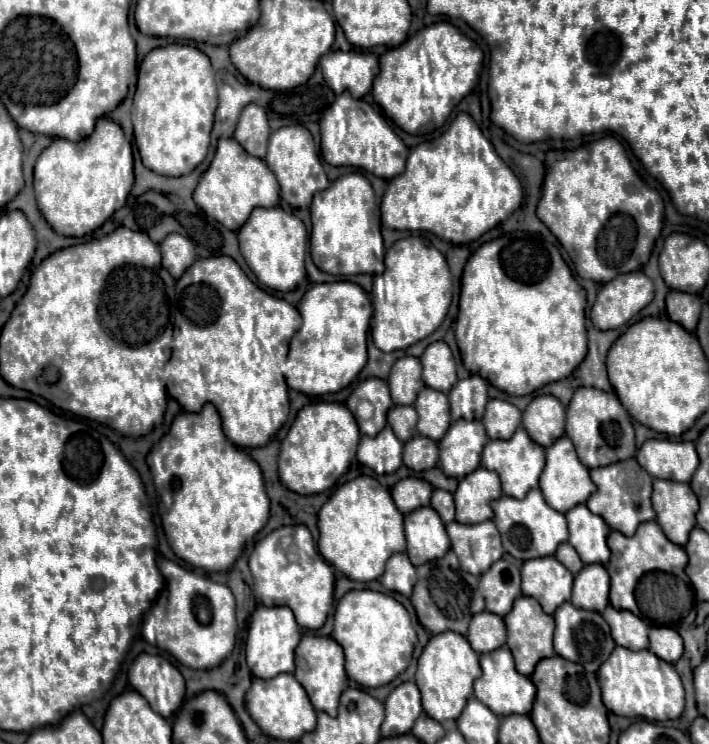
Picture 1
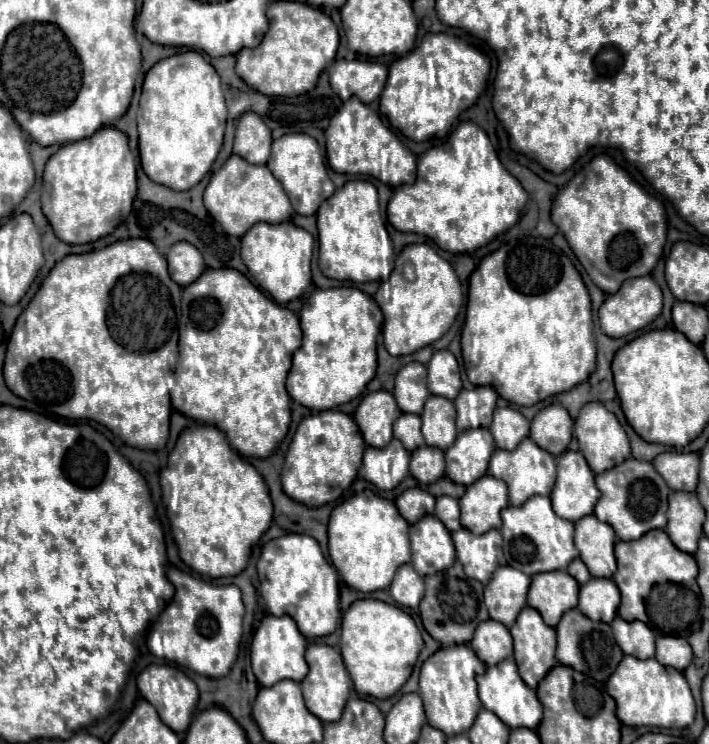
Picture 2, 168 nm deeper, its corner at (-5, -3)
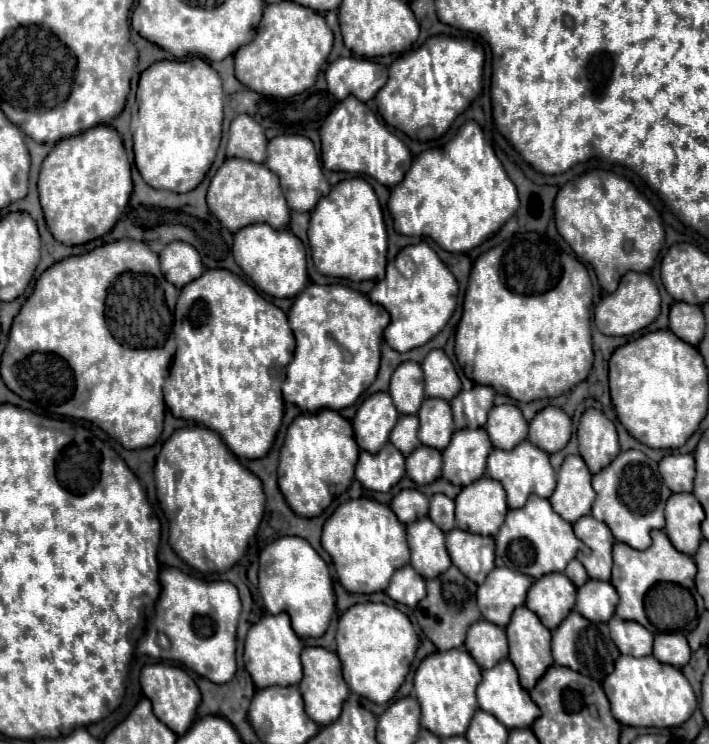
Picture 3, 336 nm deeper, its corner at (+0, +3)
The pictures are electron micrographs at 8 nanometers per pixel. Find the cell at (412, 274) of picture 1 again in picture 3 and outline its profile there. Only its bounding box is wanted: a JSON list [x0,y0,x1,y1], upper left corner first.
[370,244,458,352]

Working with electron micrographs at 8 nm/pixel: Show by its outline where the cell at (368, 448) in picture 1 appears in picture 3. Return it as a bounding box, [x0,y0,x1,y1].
[356,442,404,492]

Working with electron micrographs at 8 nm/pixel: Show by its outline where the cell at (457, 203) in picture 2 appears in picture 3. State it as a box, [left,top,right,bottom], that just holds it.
[388,120,518,252]

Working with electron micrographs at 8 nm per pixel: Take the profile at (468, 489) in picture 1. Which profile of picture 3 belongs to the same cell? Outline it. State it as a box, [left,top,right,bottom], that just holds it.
[456,476,508,536]

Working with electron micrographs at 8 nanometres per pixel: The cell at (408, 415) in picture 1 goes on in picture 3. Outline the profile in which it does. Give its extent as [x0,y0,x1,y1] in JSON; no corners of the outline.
[390,414,420,456]

